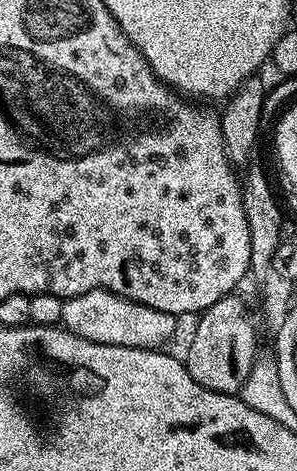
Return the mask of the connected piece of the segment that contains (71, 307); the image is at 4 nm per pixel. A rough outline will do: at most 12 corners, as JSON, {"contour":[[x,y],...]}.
{"contour":[[109,290],[64,300],[67,331],[94,343],[164,348],[176,316]]}

